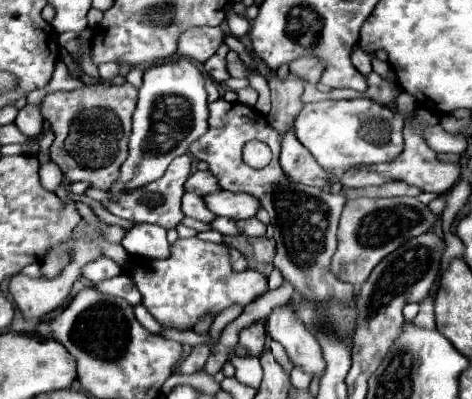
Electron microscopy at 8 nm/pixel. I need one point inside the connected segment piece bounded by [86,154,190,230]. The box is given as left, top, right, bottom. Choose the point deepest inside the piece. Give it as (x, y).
(158, 202)

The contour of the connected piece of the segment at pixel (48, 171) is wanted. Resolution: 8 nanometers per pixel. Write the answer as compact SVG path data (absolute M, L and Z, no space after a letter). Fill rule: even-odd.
M46 162L40 166L40 182L46 190L54 192L56 186L60 184L60 180L62 180L62 172L54 162Z

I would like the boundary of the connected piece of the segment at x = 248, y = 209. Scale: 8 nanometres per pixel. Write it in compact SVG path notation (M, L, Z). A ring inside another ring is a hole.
M216 192L216 194L208 194L204 196L208 208L216 214L216 216L228 216L234 220L244 220L250 216L256 216L256 212L262 208L260 200L254 198L252 194L246 192Z

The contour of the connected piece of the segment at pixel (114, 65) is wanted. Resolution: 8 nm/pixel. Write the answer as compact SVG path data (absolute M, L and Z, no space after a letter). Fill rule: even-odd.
M108 62L108 64L100 64L100 78L104 82L112 82L112 78L116 78L120 74L120 62Z

